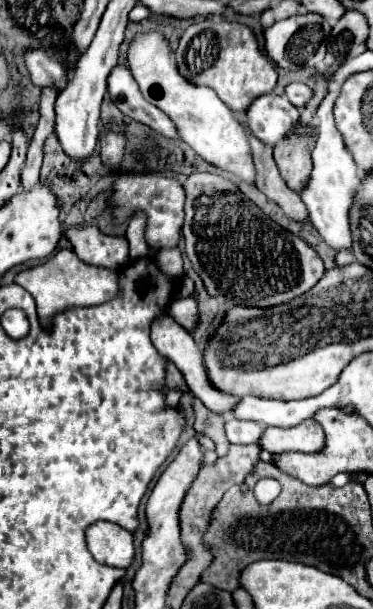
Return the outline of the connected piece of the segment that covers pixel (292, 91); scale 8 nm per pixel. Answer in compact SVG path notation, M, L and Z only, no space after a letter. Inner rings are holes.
M288 83L286 85L286 97L292 105L304 107L308 103L308 99L312 97L312 89L306 83Z

